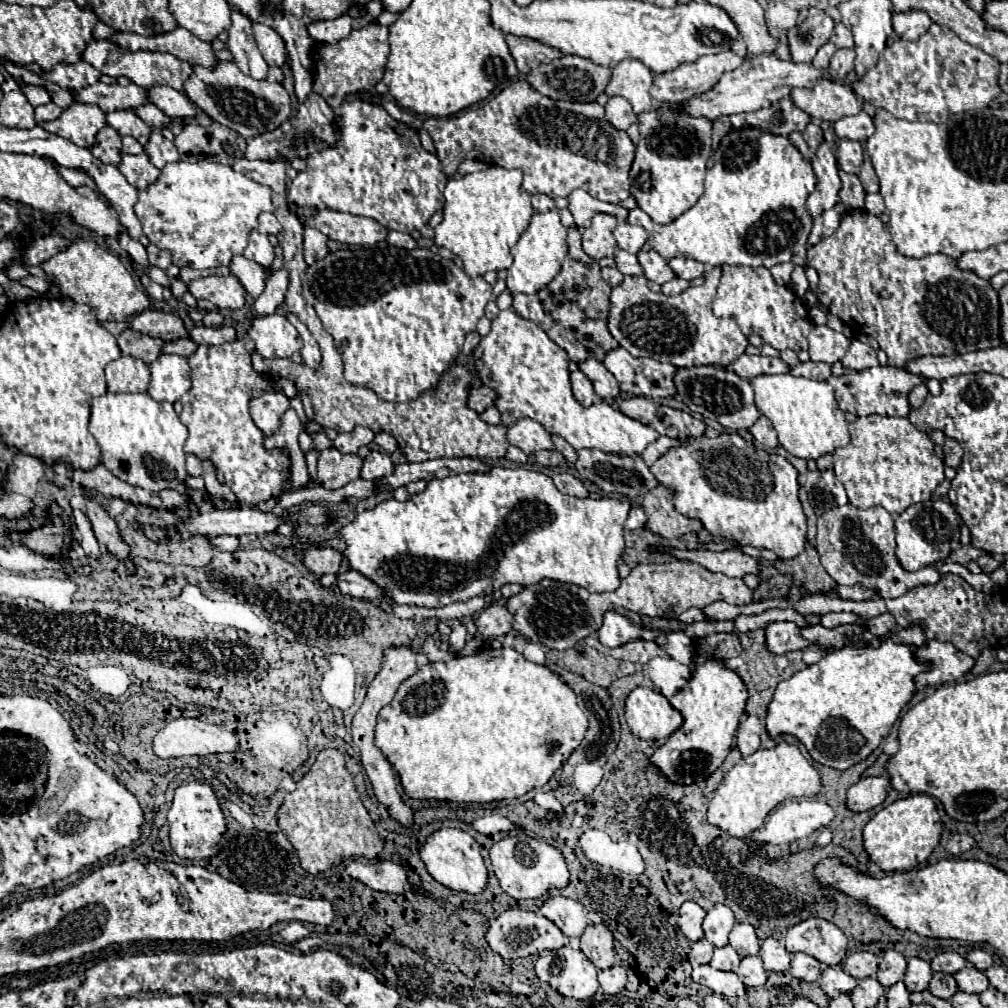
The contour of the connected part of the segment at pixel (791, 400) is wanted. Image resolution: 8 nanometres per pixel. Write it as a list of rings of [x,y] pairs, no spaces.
[[[772,374],[752,378],[756,392],[756,408],[774,424],[780,444],[796,458],[818,460],[824,454],[832,454],[836,448],[850,442],[848,422],[838,408],[834,390],[826,382],[796,378],[792,374]]]

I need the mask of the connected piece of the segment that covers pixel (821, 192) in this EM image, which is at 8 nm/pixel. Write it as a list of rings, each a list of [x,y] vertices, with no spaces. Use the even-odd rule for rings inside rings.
[[[822,142],[818,146],[816,156],[812,158],[812,168],[818,182],[816,182],[816,190],[808,196],[806,210],[808,214],[812,214],[812,218],[816,218],[824,210],[838,204],[838,192],[842,186],[838,168],[836,168],[836,154],[828,142]]]

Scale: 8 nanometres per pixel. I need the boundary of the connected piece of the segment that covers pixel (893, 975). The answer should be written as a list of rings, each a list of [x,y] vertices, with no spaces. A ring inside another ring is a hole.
[[[888,950],[880,960],[876,978],[884,988],[888,988],[888,986],[896,984],[898,980],[902,980],[904,972],[906,972],[906,958],[894,950]]]

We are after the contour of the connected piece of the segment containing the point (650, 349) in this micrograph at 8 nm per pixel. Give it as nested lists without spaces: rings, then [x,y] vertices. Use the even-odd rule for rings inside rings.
[[[712,268],[706,274],[702,286],[698,286],[698,288],[690,286],[688,290],[684,290],[678,296],[654,294],[646,286],[646,282],[648,280],[644,276],[626,276],[620,286],[612,288],[612,296],[610,296],[608,328],[610,328],[612,336],[618,340],[618,344],[622,348],[626,348],[632,356],[646,356],[646,358],[654,358],[658,362],[668,362],[678,368],[684,368],[684,366],[700,366],[700,364],[726,366],[734,358],[744,354],[744,350],[748,346],[748,338],[742,334],[742,330],[736,326],[736,322],[732,318],[716,318],[712,314],[712,300],[716,296],[716,288],[720,282],[720,268]]]

